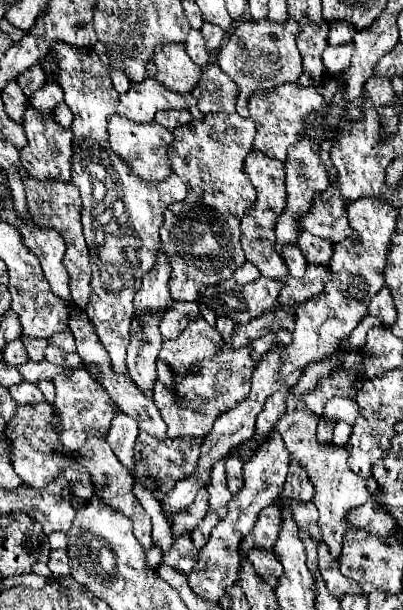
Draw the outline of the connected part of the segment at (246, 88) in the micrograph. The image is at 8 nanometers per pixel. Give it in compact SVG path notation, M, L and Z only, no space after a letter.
M291 18L283 22L273 22L273 20L247 20L241 22L229 40L223 44L223 48L217 54L219 66L225 74L233 76L233 80L239 86L239 98L237 98L237 114L239 116L249 116L249 98L255 92L275 88L285 82L297 82L301 76L301 56L297 52L295 44L297 36L297 24L293 24Z

